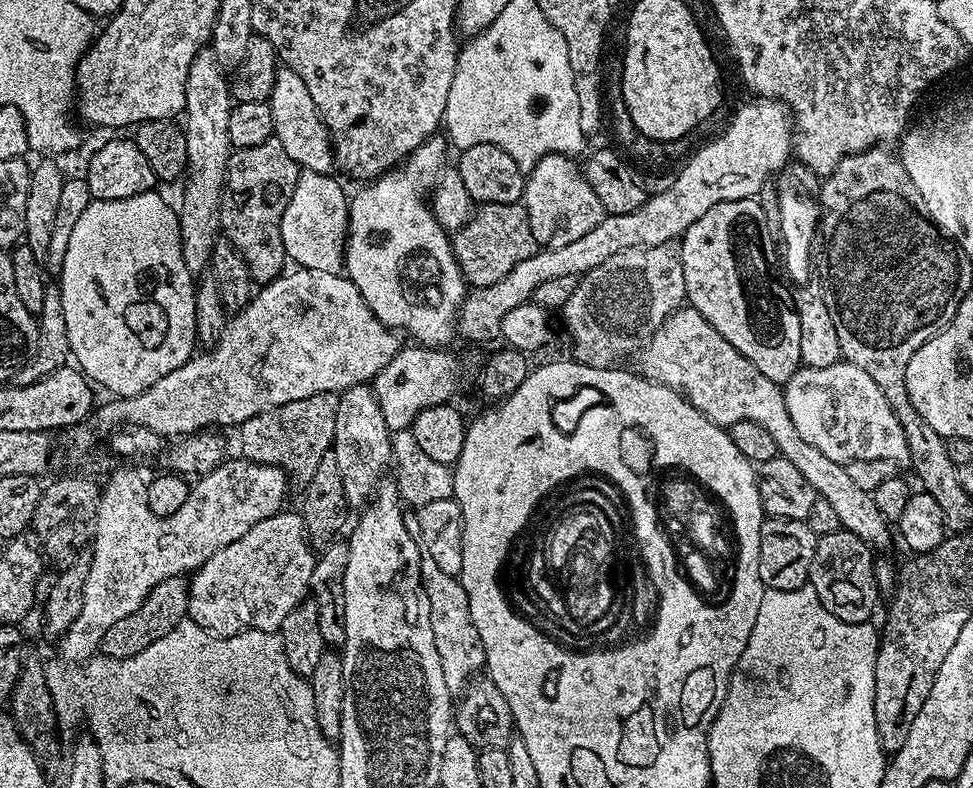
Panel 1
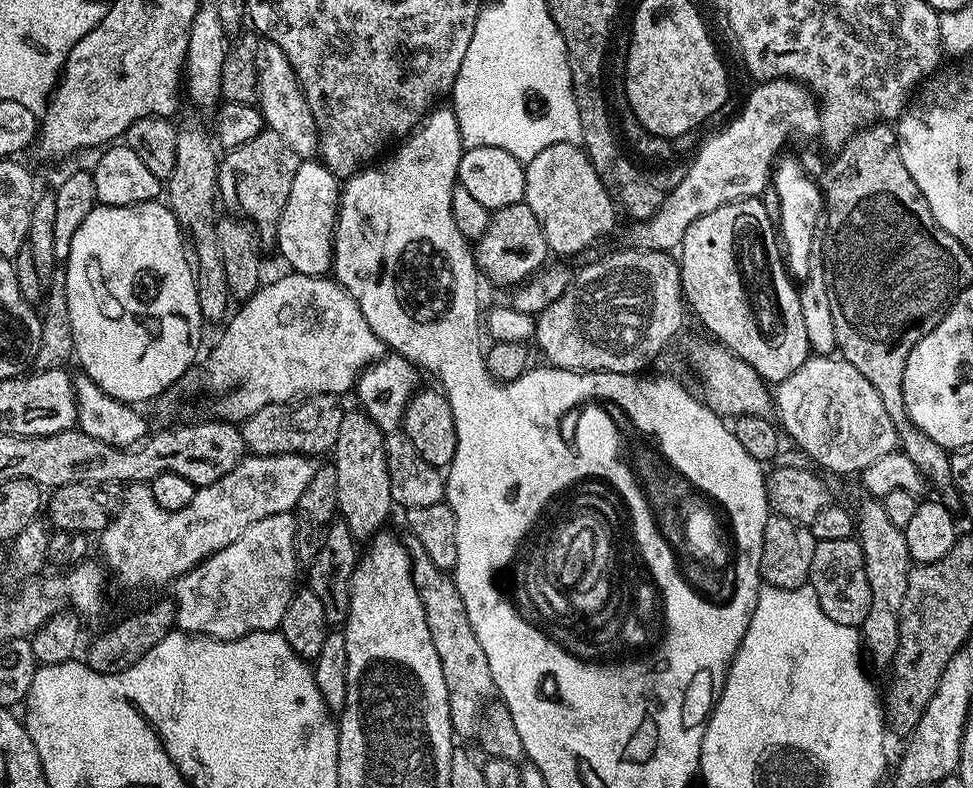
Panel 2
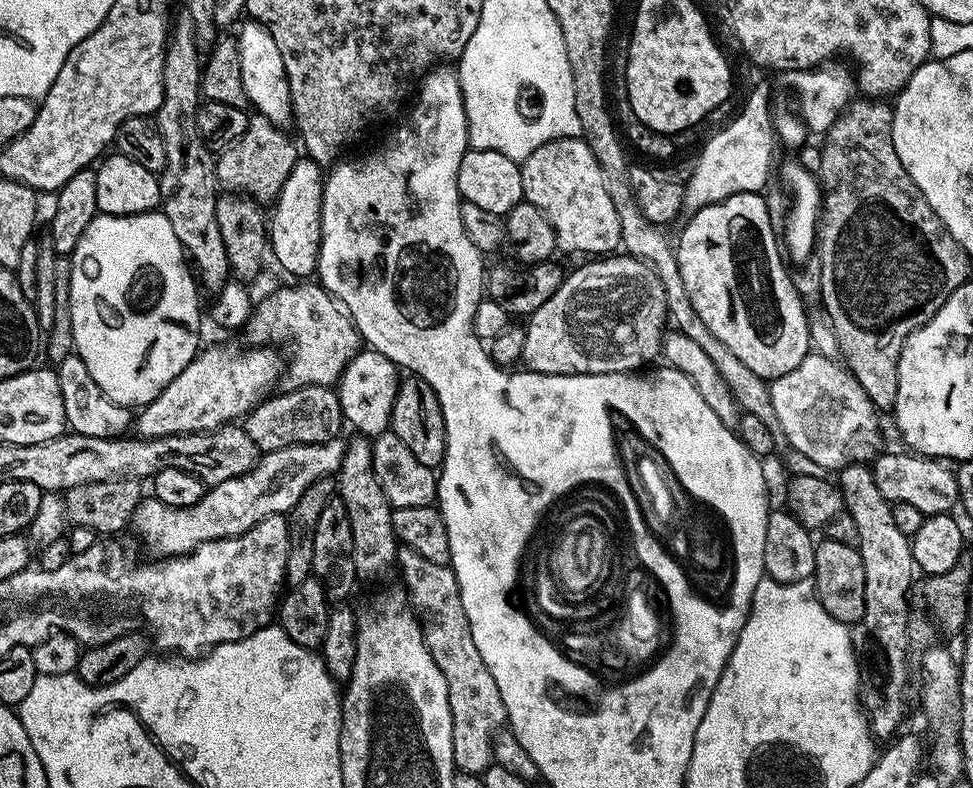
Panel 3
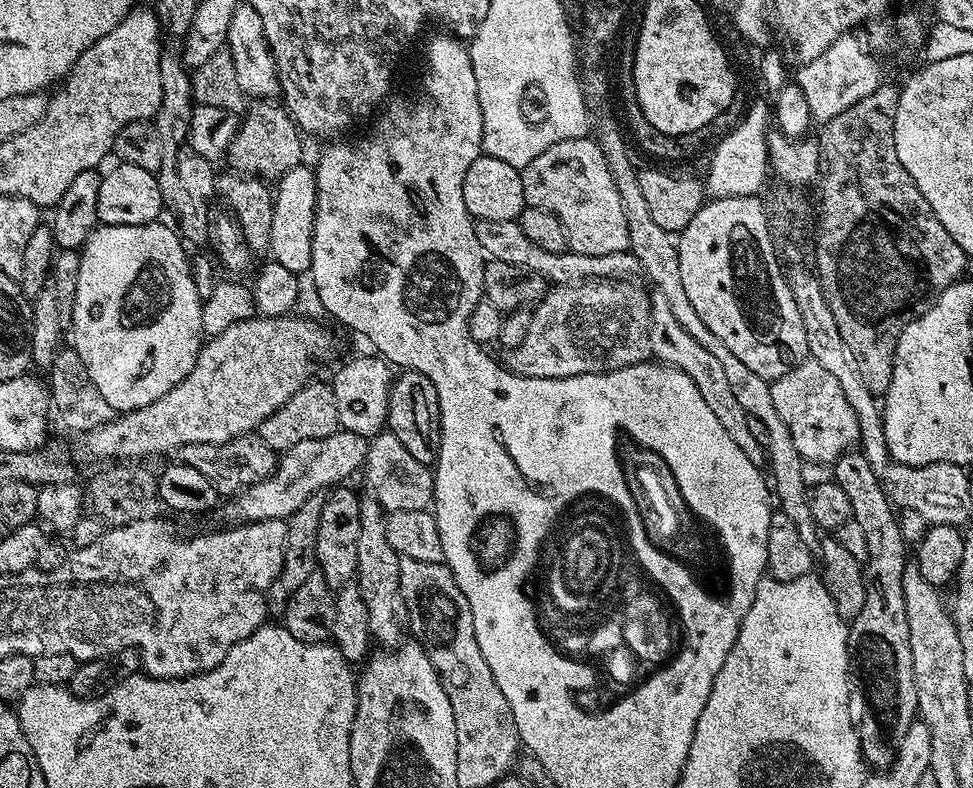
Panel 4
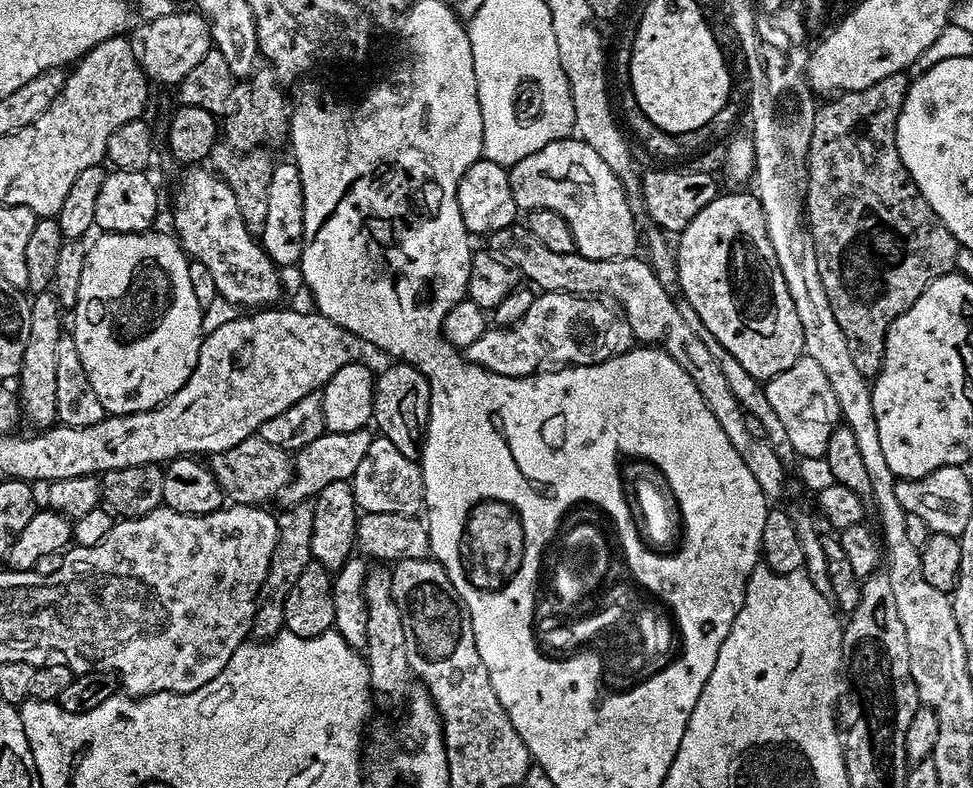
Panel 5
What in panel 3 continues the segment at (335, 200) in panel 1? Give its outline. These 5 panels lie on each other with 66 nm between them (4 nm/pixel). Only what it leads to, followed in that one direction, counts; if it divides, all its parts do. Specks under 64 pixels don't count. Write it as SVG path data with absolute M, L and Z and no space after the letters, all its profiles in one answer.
M301 158L293 168L287 169L288 177L281 187L280 195L274 200L272 214L270 212L270 252L276 255L276 260L289 272L292 278L308 278L316 272L316 263L320 253L320 215L322 214L322 194L324 193L324 177L321 165L312 160Z

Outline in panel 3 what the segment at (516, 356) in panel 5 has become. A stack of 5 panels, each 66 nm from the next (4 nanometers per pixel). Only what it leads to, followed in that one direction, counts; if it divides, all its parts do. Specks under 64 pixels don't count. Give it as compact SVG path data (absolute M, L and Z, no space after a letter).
M608 254L603 258L592 258L587 261L589 264L584 264L581 268L576 268L573 272L569 271L567 275L565 275L564 281L562 282L562 286L558 286L558 290L554 290L554 295L550 297L545 304L542 306L538 306L538 310L534 310L531 316L527 317L526 327L525 327L525 348L524 355L522 357L522 364L525 364L527 371L529 373L538 375L538 376L593 376L594 374L614 374L615 372L634 372L640 369L643 369L645 366L643 364L648 364L652 359L659 357L662 352L662 345L664 342L664 333L666 331L666 325L669 323L668 319L668 303L666 302L666 294L662 290L662 286L660 285L660 279L657 278L655 272L652 271L652 268L649 264L643 264L640 260L635 260L632 256L627 254Z

